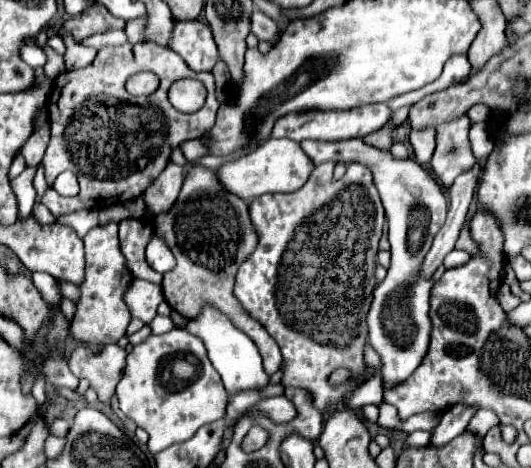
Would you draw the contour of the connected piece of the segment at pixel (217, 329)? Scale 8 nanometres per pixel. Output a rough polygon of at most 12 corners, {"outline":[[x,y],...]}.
{"outline":[[205,305],[187,331],[229,393],[269,383],[249,335]]}

